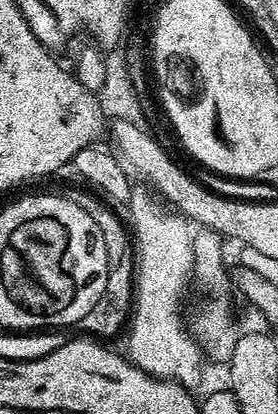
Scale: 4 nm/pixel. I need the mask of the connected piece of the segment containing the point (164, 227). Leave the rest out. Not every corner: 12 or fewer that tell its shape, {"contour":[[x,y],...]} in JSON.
{"contour":[[133,189],[134,313],[126,357],[192,388],[186,325],[194,234]]}

